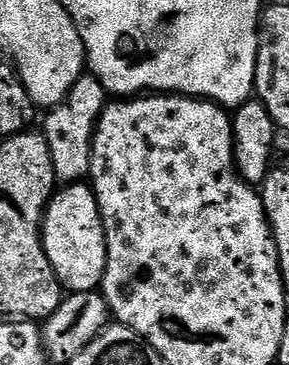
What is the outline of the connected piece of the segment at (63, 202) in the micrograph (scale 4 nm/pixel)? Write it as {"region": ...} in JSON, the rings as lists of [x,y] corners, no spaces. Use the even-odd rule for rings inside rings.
{"region":[[[66,184],[55,193],[42,216],[42,247],[67,291],[79,294],[98,290],[106,271],[106,237],[98,201],[86,184]]]}

